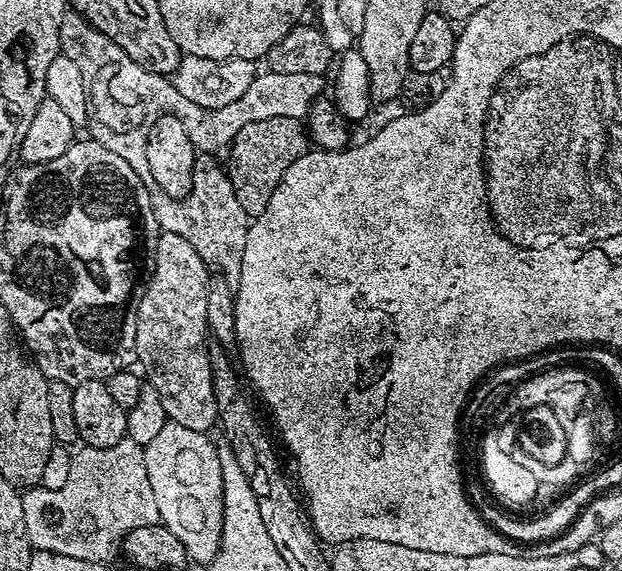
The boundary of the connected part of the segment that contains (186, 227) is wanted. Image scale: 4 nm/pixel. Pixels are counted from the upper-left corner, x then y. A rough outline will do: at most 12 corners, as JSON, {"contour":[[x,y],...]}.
{"contour":[[148,130],[107,149],[135,169],[162,231],[185,237],[236,290],[251,217],[234,189],[183,199],[155,183]]}

